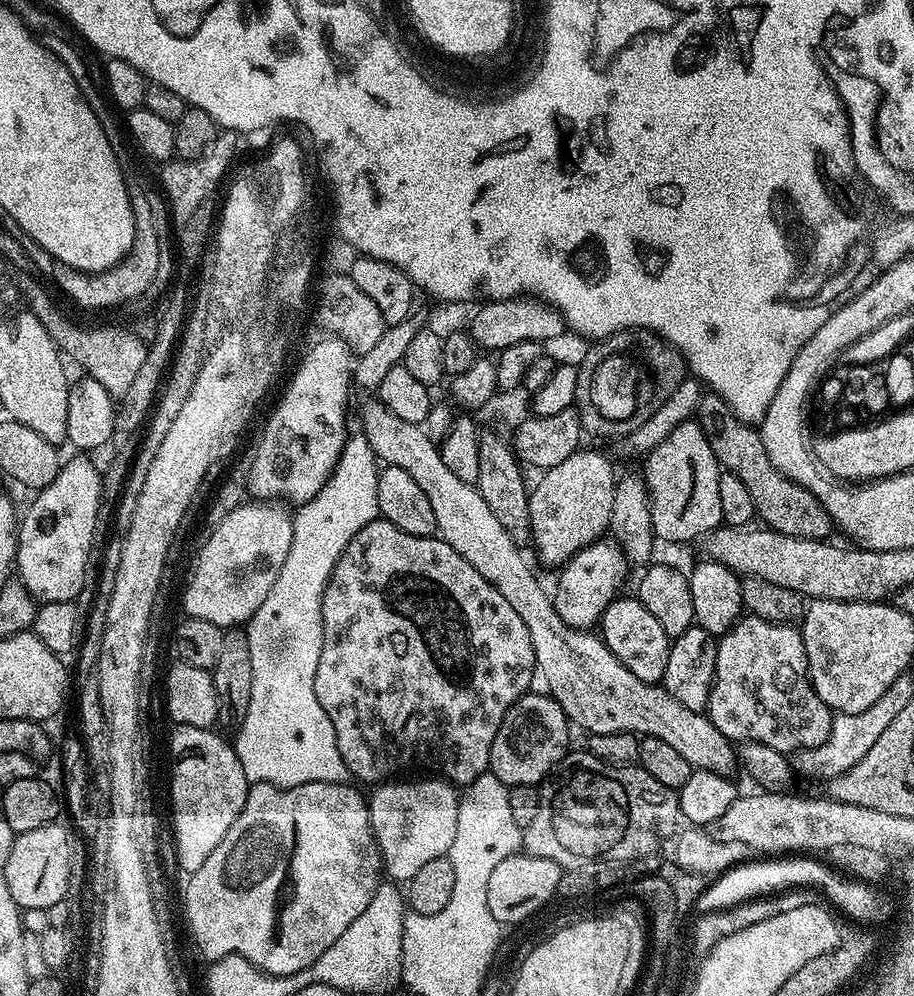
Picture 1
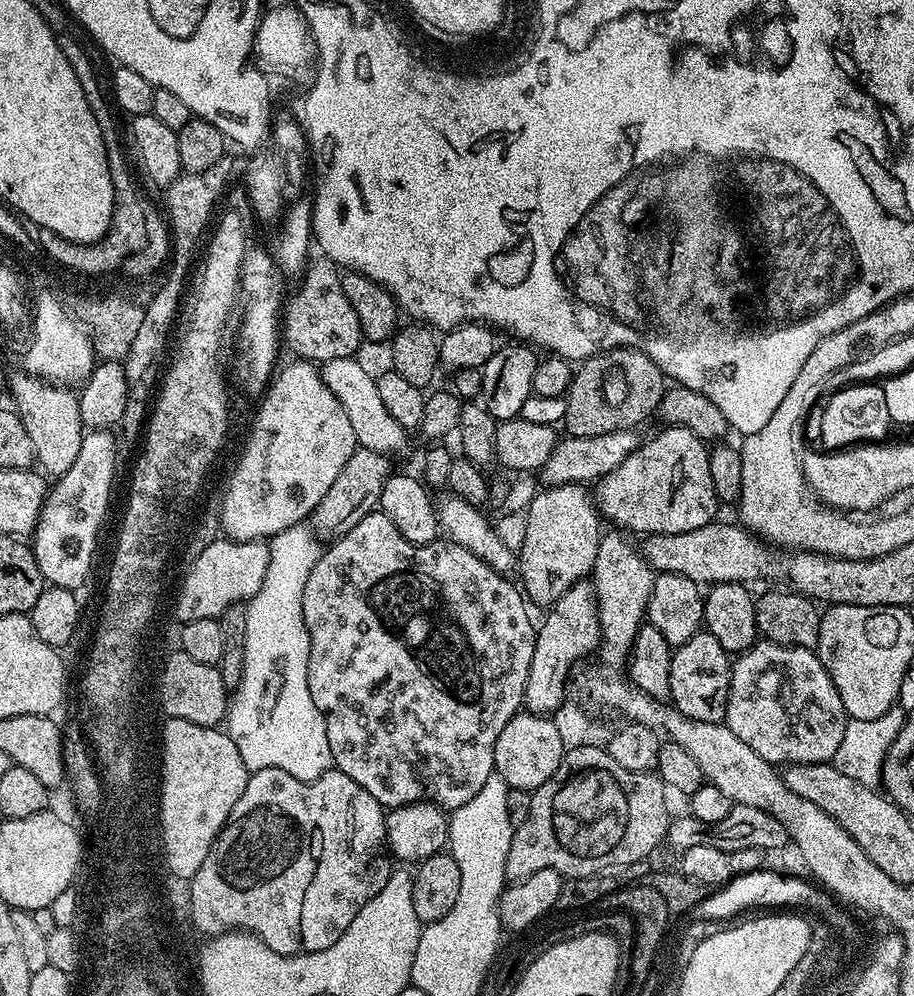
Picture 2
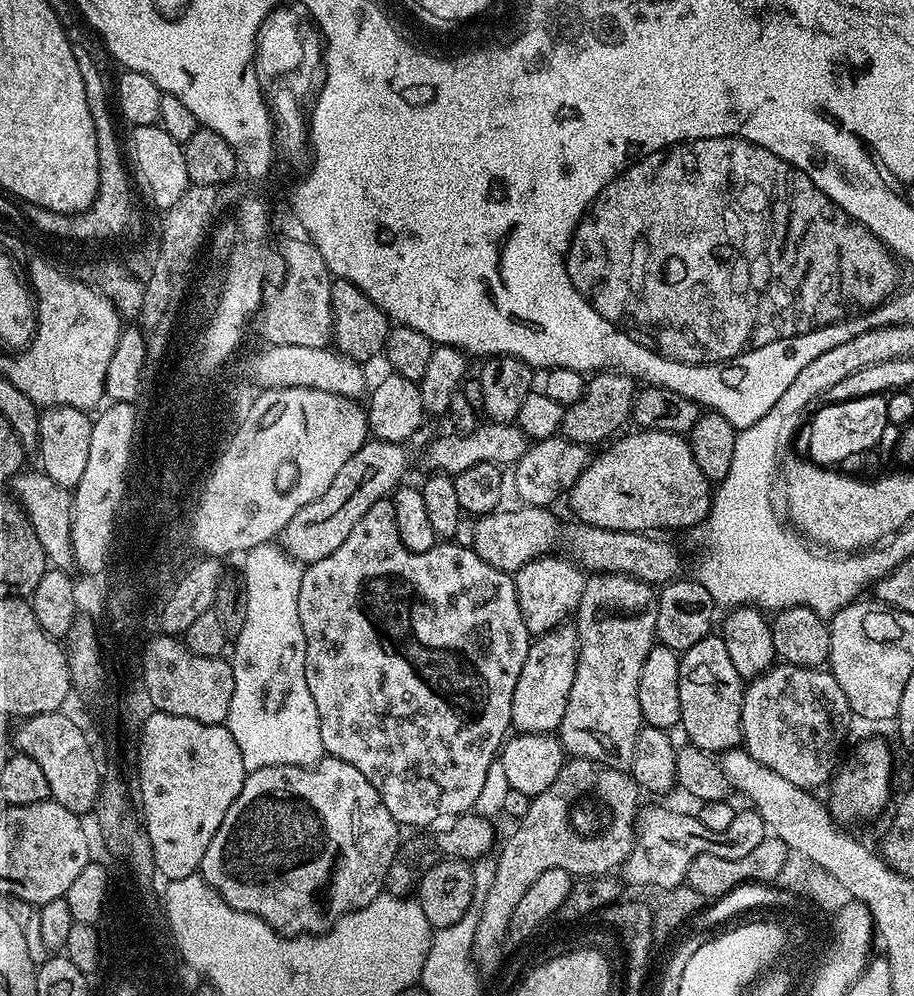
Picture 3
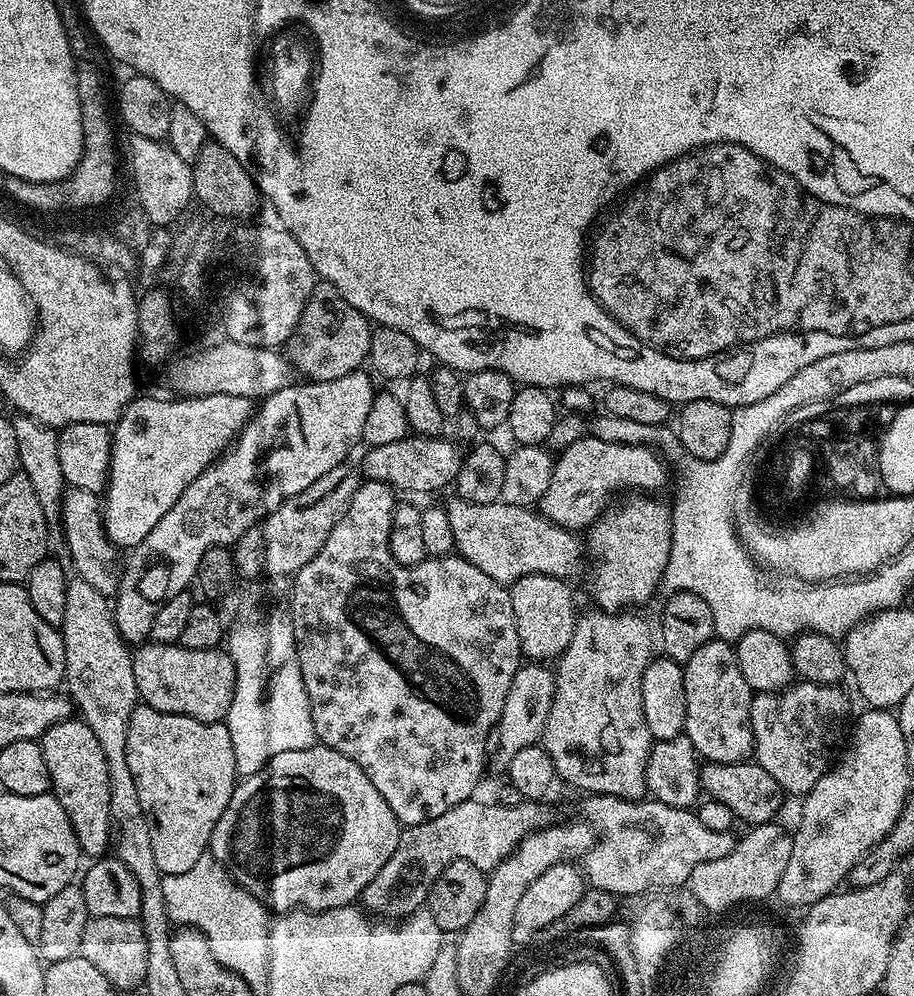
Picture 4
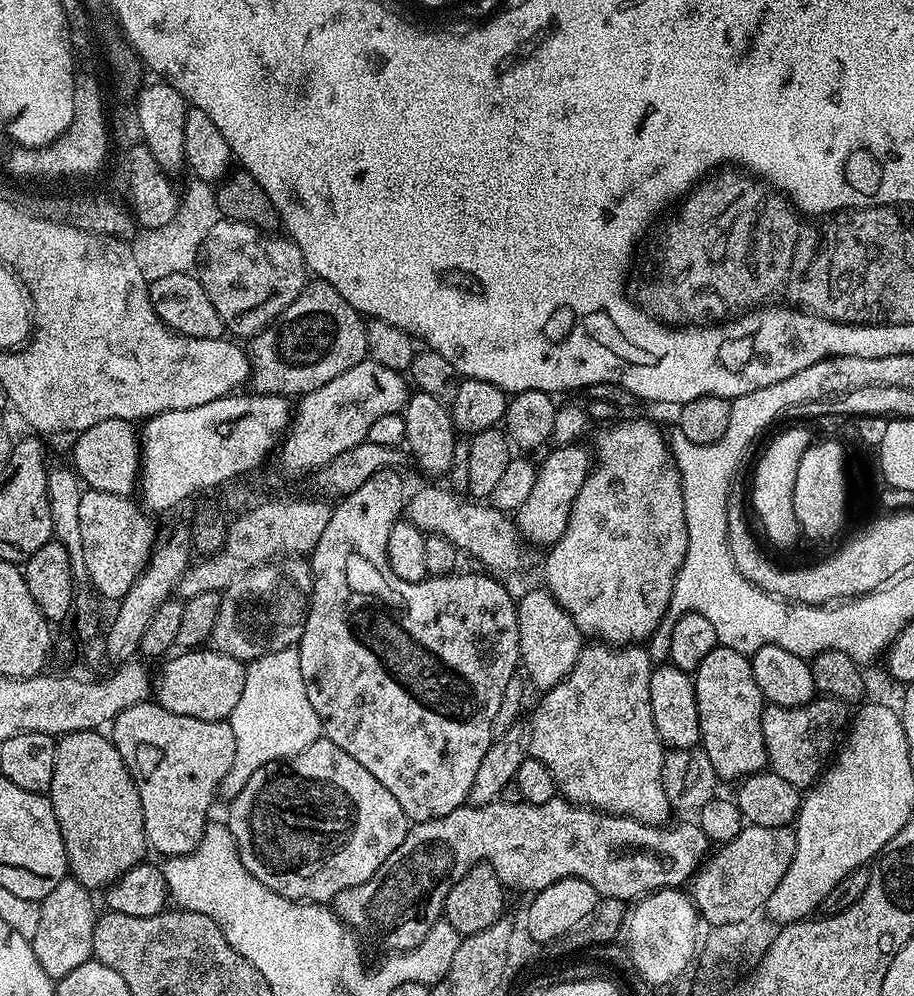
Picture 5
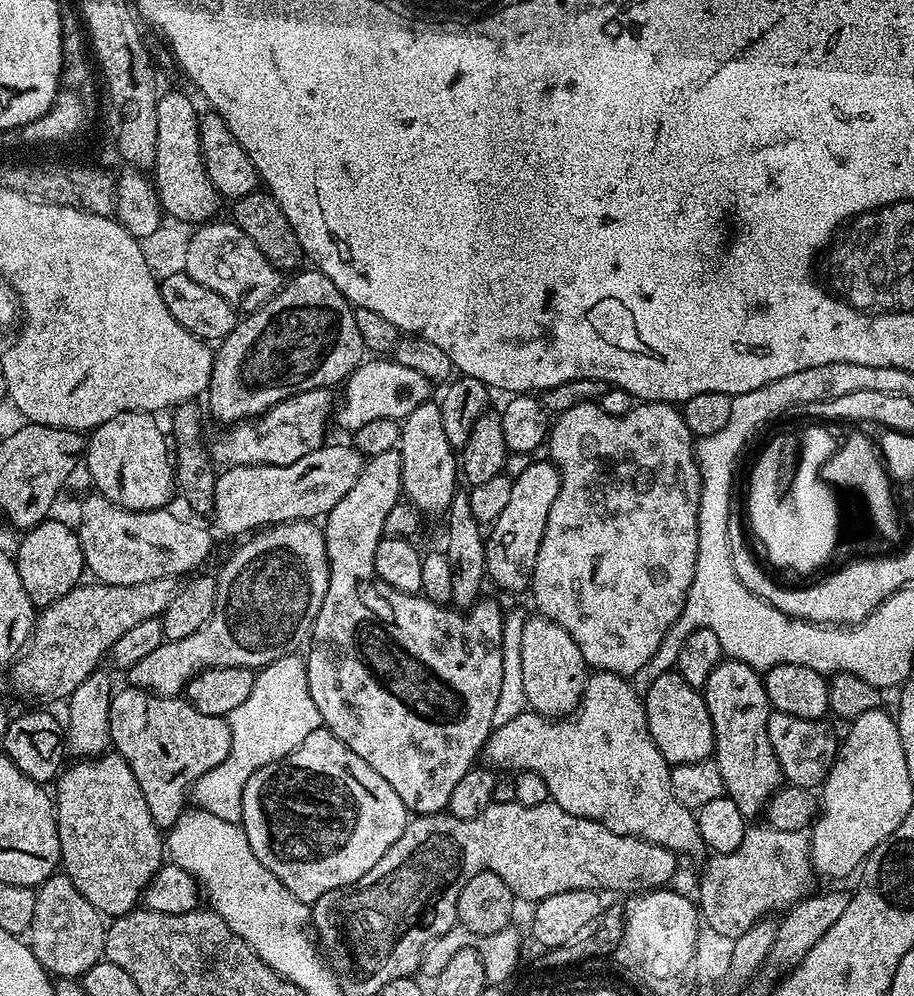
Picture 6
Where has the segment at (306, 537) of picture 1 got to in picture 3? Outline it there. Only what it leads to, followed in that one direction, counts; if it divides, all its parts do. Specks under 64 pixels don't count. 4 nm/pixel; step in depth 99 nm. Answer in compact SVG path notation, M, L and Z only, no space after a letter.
M276 542L254 546L243 553L242 560L244 597L248 600L246 622L230 648L234 698L230 698L226 727L234 742L238 742L238 750L242 750L245 773L283 764L307 768L320 761L325 750L322 746L322 730L318 726L318 706L314 706L314 698L310 698L310 686L306 686L306 634L302 634L302 622L298 622L298 586L302 586L304 568Z

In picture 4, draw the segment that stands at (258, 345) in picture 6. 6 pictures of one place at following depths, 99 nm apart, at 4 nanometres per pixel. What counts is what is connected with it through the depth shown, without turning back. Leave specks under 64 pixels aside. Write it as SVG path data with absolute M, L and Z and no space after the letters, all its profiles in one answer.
M317 282L314 290L308 299L308 305L300 316L300 323L289 338L286 345L286 355L295 371L300 372L301 377L309 381L314 380L333 380L342 378L346 374L357 371L367 361L368 351L370 350L370 338L372 337L373 325L332 284Z

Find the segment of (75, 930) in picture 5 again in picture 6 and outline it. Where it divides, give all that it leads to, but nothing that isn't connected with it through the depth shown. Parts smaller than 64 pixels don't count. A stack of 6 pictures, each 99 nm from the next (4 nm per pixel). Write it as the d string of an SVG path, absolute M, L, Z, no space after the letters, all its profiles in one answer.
M63 874L51 876L45 884L35 889L34 918L30 929L30 947L34 958L45 972L56 978L83 977L90 966L104 959L105 917L101 916L80 891Z

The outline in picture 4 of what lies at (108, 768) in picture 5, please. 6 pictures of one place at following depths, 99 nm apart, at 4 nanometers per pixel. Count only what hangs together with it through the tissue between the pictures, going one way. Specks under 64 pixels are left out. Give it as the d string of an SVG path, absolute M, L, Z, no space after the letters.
M82 718L63 720L50 730L46 730L39 741L42 755L46 757L46 770L50 770L52 786L51 795L55 796L57 802L66 810L66 818L78 838L78 846L81 853L88 858L100 858L109 851L114 840L114 829L112 826L112 815L110 814L110 770L106 764L106 754L102 752L102 742L94 738L94 730Z

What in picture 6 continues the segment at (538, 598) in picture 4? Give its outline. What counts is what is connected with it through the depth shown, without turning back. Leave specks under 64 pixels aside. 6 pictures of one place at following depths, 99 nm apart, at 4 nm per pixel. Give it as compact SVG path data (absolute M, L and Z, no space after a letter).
M532 614L524 621L522 630L522 687L526 690L527 707L549 718L567 718L575 712L584 688L588 684L590 669L582 658L574 638L550 618Z

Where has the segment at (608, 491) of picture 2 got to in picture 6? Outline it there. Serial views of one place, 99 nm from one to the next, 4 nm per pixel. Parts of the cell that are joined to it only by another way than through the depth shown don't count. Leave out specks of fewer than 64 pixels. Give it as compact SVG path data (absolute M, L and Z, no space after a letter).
M547 458L533 459L532 464L512 483L510 499L498 514L498 518L487 529L484 542L486 576L508 592L520 592L529 587L538 562L538 546L542 546L542 534L546 534L546 520L550 508L558 498L560 471Z

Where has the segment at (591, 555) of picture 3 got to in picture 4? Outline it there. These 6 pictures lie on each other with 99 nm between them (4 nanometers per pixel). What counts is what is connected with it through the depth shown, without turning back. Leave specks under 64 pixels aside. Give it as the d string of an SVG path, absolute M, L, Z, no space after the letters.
M452 498L446 504L450 514L450 527L454 530L456 552L469 560L482 574L490 574L494 582L510 586L518 582L518 578L527 576L559 576L561 578L572 576L586 561L586 548L581 537L574 532L568 532L562 526L550 522L539 511L522 506L510 506L503 502L494 504L479 504L466 502L459 498Z

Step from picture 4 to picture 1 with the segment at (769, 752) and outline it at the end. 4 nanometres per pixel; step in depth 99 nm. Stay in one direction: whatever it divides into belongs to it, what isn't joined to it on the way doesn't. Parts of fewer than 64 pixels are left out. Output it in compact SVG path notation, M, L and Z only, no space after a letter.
M751 614L736 621L716 646L716 669L710 690L706 715L720 733L733 742L762 743L785 754L795 754L802 748L818 747L830 736L832 709L818 698L808 677L808 659L804 638L799 627L775 624Z

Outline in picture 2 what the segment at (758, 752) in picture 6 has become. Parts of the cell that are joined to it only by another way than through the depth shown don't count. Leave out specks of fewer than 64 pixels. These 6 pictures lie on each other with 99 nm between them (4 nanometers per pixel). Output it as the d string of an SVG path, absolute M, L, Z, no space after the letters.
M706 630L698 631L690 642L679 645L670 662L670 700L675 708L694 722L721 723L726 714L726 702L730 694L732 660L722 642Z

